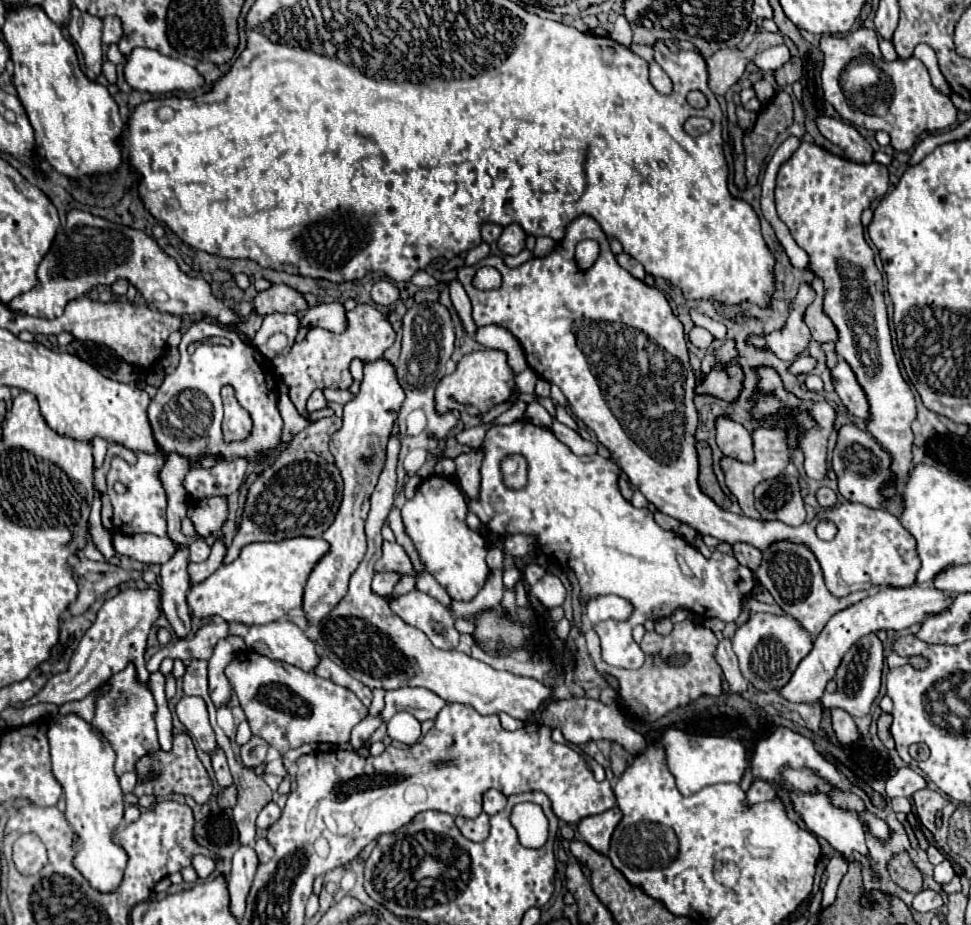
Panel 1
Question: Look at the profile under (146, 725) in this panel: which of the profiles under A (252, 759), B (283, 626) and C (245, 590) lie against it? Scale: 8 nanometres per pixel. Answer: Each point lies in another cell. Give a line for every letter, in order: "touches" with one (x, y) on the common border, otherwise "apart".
A: apart
B: apart
C: apart

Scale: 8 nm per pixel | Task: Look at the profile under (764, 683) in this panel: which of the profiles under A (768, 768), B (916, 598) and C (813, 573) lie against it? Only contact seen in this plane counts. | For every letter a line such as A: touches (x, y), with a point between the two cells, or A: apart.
A: apart
B: touches (797, 667)
C: touches (798, 622)

